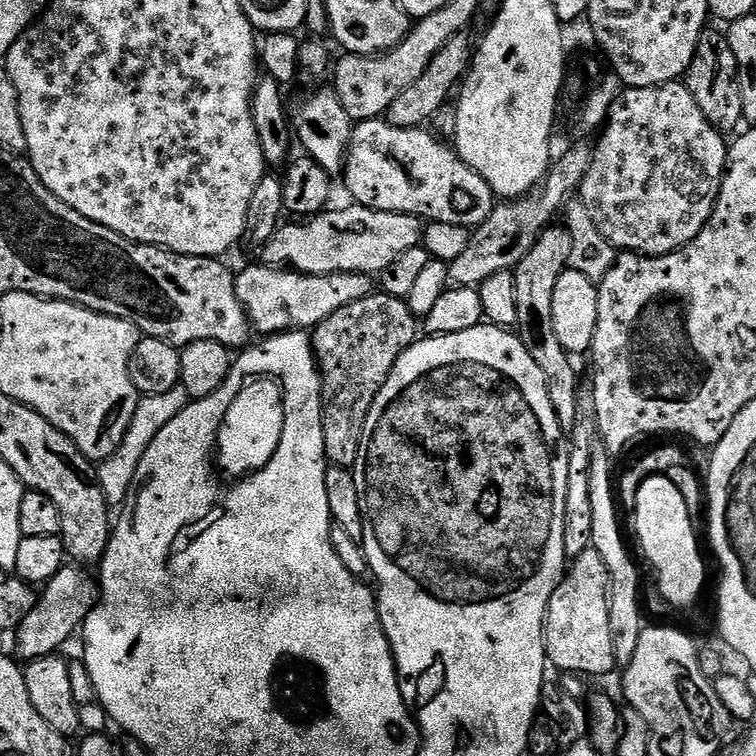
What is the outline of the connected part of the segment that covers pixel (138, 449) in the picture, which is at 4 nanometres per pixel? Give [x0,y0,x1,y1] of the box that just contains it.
[95,388,190,506]

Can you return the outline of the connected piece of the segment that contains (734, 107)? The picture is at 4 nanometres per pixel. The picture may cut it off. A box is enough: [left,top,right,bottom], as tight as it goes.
[682,30,744,134]

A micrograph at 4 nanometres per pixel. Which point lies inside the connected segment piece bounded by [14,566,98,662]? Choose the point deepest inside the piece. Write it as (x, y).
(63, 604)

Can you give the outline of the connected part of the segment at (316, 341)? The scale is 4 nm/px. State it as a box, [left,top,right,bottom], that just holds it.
[310,294,418,469]

